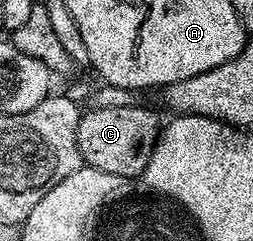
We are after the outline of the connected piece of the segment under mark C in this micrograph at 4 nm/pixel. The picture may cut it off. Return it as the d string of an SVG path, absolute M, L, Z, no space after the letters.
M136 103L112 105L102 109L90 108L88 111L82 112L81 122L77 128L82 162L88 168L111 171L115 175L123 175L124 177L139 177L144 174L149 157L153 154L153 146L157 144L158 136L159 125L157 129L156 115L151 110L144 109L141 105L136 105Z

